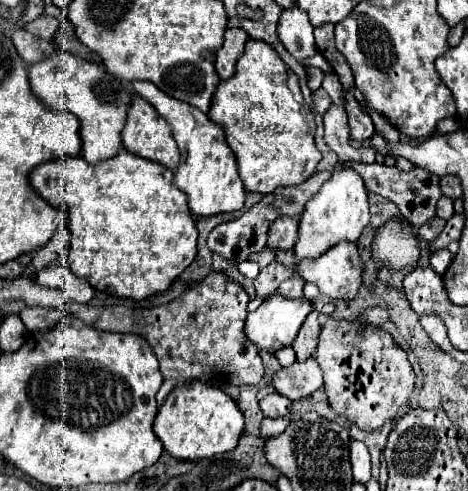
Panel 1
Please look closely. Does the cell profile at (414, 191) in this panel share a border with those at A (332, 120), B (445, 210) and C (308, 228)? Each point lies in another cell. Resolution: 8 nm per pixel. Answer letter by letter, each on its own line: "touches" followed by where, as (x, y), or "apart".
A: touches (357, 161)
B: touches (435, 205)
C: touches (357, 173)

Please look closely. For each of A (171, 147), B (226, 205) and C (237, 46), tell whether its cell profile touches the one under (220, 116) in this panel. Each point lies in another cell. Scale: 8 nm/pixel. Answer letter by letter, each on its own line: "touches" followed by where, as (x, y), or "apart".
A: apart
B: touches (231, 149)
C: touches (237, 61)

